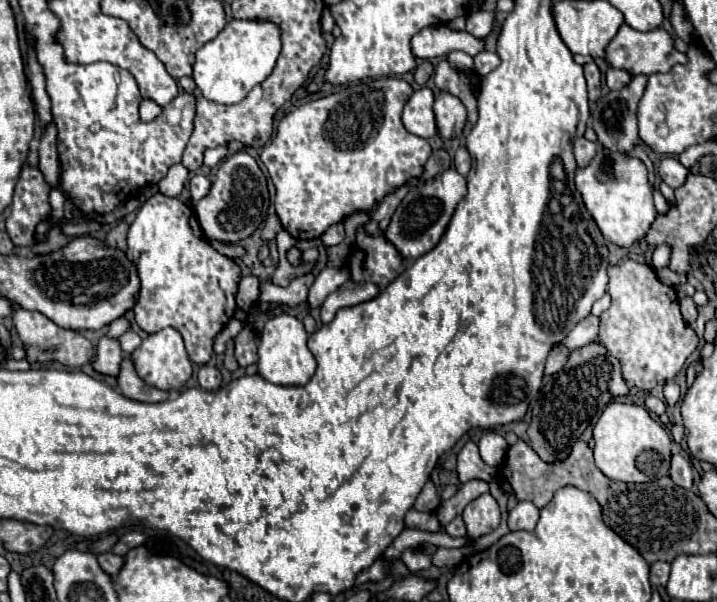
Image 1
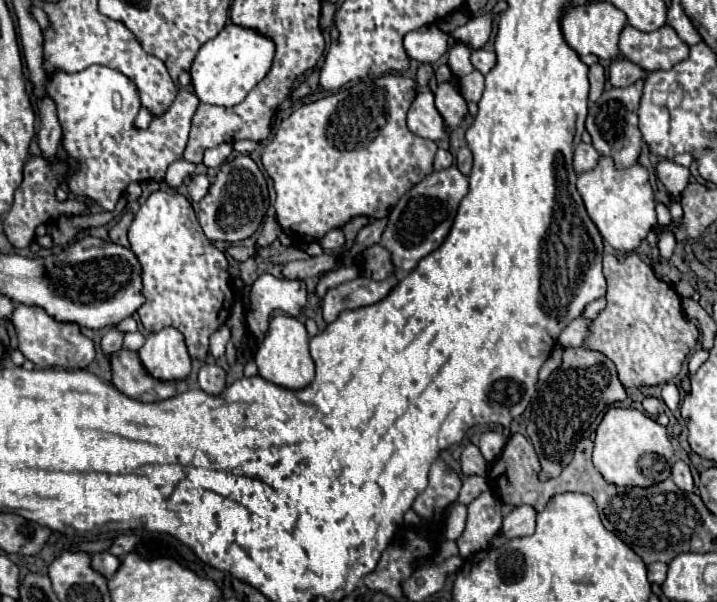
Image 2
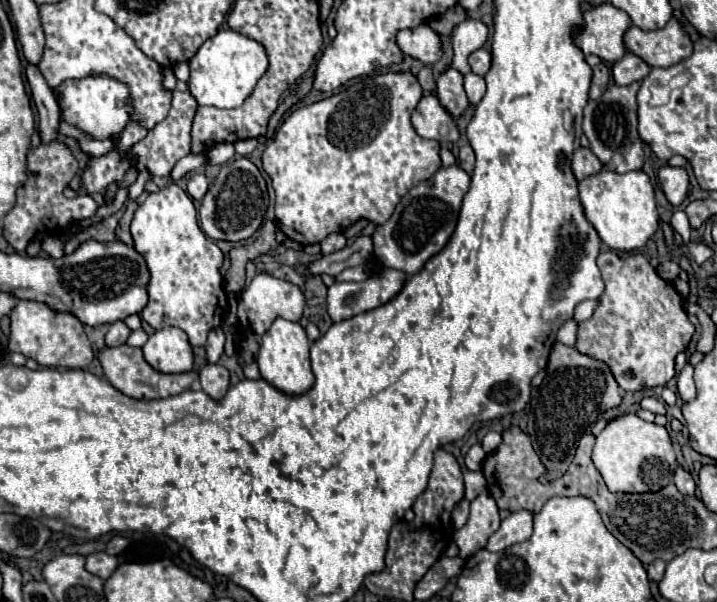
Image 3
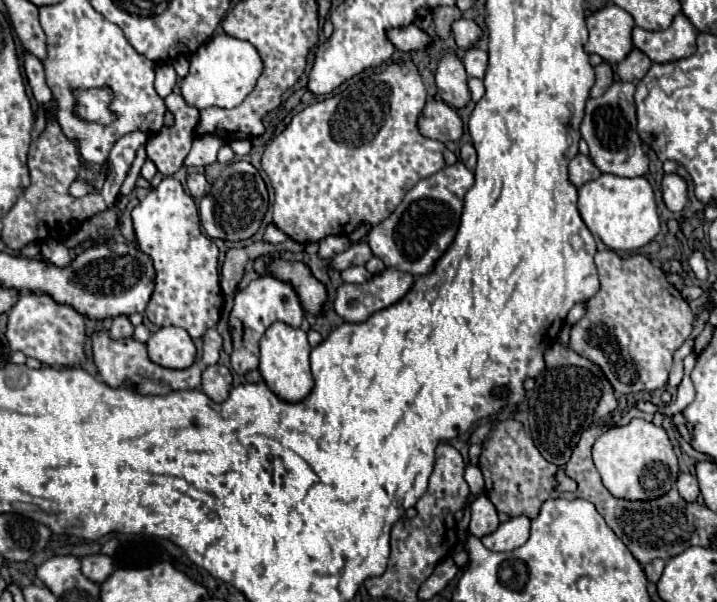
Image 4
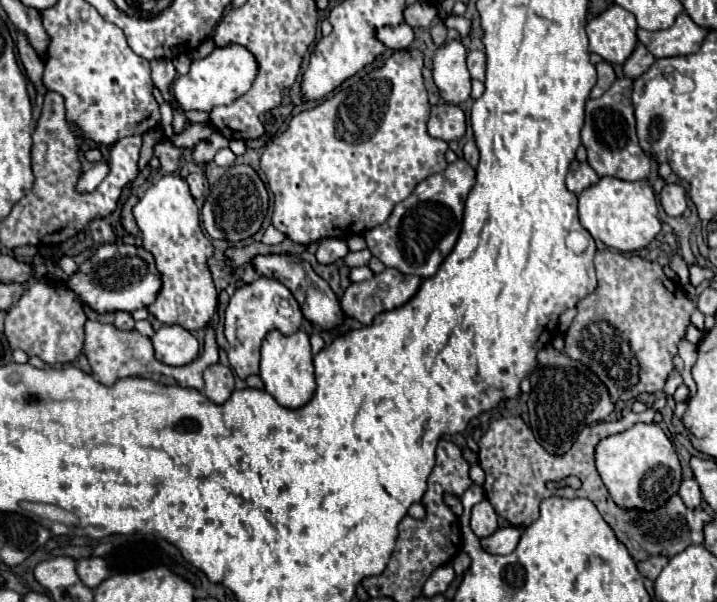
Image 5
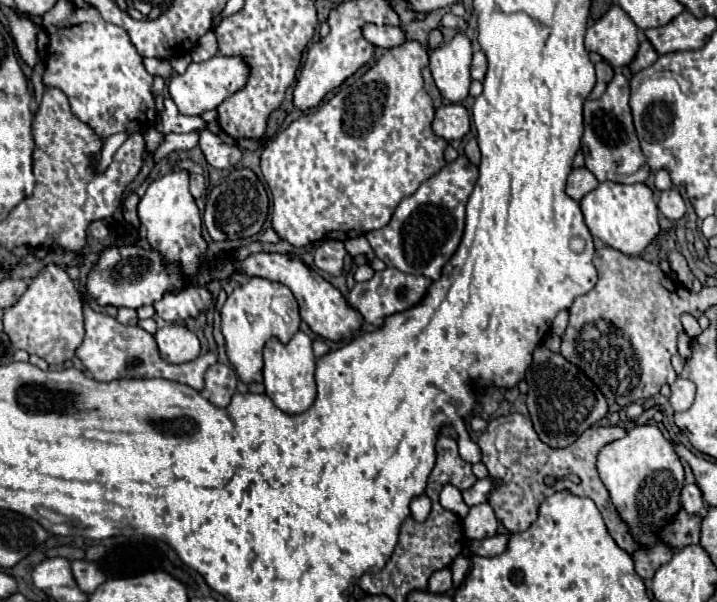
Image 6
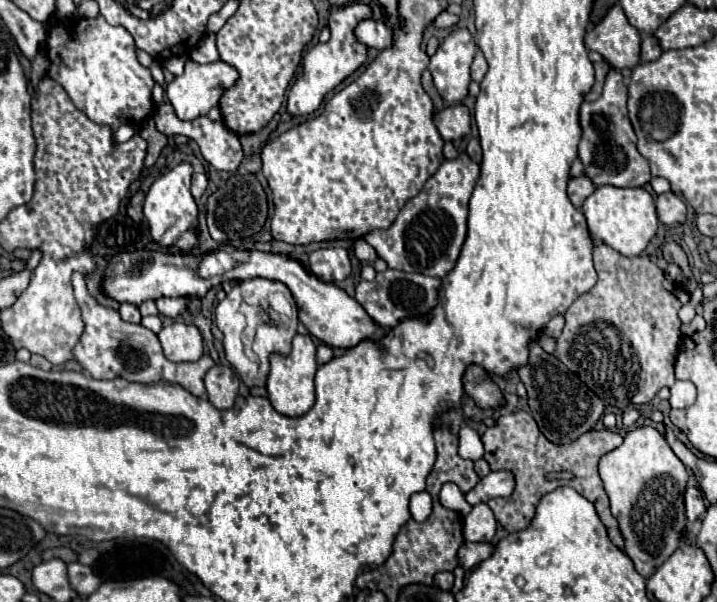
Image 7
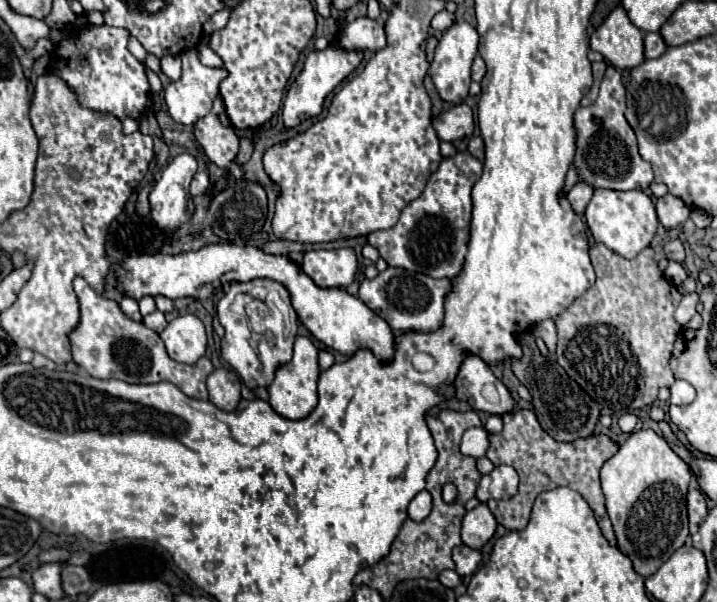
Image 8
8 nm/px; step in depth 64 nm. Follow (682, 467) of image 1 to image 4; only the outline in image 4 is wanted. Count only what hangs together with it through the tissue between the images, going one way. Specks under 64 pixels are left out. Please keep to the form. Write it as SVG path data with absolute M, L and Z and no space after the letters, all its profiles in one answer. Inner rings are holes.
M680 472L676 486L678 486L680 496L682 496L686 502L694 502L694 500L698 498L698 494L700 494L700 490L698 490L698 482L696 482L696 478L694 478L692 474L684 474L684 472Z

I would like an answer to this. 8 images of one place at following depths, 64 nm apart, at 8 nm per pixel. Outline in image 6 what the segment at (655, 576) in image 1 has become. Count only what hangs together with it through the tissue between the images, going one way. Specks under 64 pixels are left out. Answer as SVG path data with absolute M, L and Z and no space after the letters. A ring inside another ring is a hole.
M634 426L626 432L624 438L606 444L598 454L598 474L604 486L610 492L612 504L618 514L628 522L634 538L640 544L648 544L646 550L638 550L632 558L636 562L636 572L642 578L652 578L656 570L670 562L672 550L660 546L656 536L652 536L668 518L672 518L680 506L680 490L684 486L684 470L680 458L672 446L664 438L658 426Z

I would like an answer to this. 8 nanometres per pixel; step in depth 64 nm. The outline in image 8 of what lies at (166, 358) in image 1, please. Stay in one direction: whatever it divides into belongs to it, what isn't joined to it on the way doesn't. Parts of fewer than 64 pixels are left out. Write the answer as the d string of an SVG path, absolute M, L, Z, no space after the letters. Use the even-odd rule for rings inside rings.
M194 314L174 318L160 338L166 344L168 356L176 362L194 364L206 352L206 330Z

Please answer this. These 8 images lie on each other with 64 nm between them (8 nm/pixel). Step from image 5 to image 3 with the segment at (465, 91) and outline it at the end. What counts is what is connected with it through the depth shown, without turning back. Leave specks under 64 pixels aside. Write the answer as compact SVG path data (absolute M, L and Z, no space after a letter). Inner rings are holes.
M446 68L446 72L438 78L436 96L452 118L458 118L460 114L464 114L464 110L470 104L462 86L462 74L454 68Z

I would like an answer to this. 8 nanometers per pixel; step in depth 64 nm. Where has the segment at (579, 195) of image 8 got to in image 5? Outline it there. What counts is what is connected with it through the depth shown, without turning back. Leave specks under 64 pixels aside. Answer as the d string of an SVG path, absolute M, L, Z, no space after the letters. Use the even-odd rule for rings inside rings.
M574 160L568 168L568 176L566 176L566 186L568 190L572 190L574 194L580 194L584 188L588 188L590 184L596 184L600 180L600 176L596 174L596 170L588 164L588 162L578 162Z

